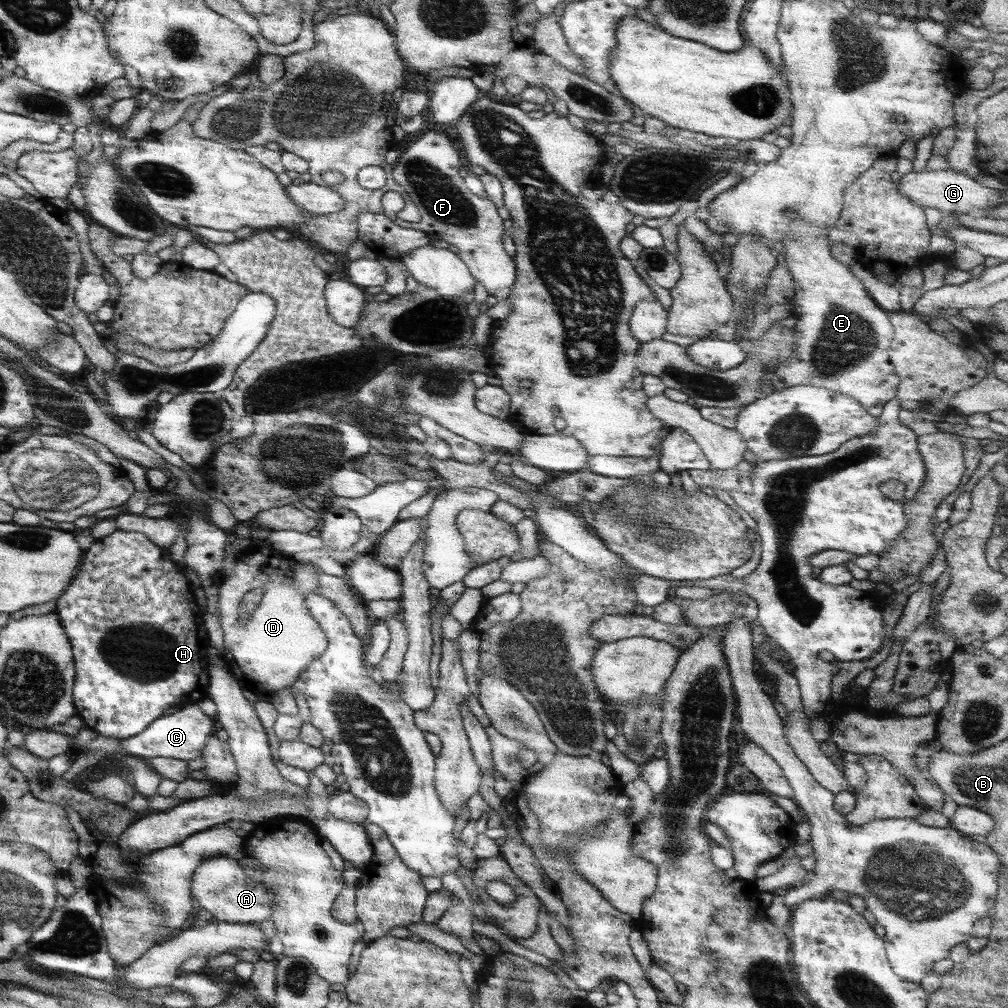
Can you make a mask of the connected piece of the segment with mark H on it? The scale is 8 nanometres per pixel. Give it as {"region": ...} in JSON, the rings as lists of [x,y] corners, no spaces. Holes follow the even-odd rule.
{"region":[[[114,532],[110,536],[100,538],[98,542],[94,542],[86,554],[82,566],[79,568],[78,574],[64,590],[64,595],[56,600],[55,613],[58,615],[62,628],[66,636],[70,639],[72,654],[76,664],[76,678],[74,681],[74,704],[76,716],[84,721],[84,725],[93,731],[94,735],[106,736],[106,738],[114,738],[118,740],[128,739],[132,736],[137,736],[140,732],[144,732],[151,722],[148,720],[156,720],[160,718],[160,712],[154,714],[154,710],[146,710],[146,700],[150,700],[150,706],[180,706],[182,704],[198,703],[204,698],[209,698],[209,665],[207,659],[207,648],[210,646],[209,636],[204,626],[204,610],[198,606],[194,591],[196,588],[188,581],[187,576],[183,573],[184,567],[178,566],[169,555],[165,547],[159,547],[154,544],[147,536],[136,532]],[[134,688],[140,694],[130,694],[128,690]]]}

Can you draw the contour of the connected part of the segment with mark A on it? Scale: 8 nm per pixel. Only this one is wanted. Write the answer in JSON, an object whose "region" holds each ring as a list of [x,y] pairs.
{"region":[[[225,854],[211,856],[196,868],[191,893],[197,907],[207,910],[218,921],[229,924],[264,923],[271,917],[275,905],[275,894],[260,881],[258,874],[250,879],[238,860]]]}

